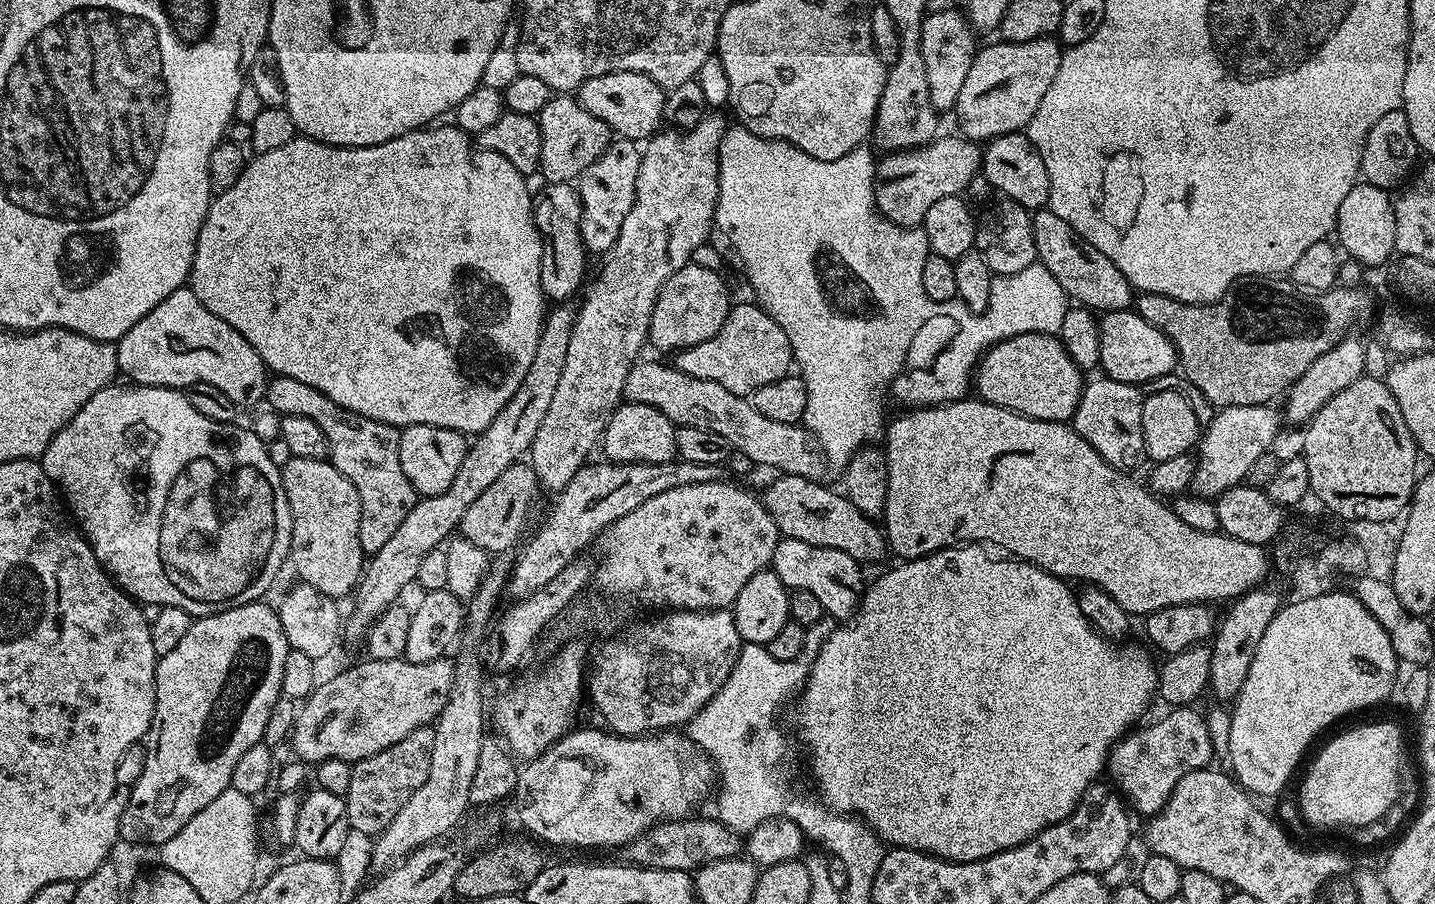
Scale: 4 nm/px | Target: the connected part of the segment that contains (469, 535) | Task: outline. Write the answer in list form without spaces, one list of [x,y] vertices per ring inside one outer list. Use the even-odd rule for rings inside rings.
[[[517,462],[510,465],[506,474],[502,474],[502,478],[495,480],[472,503],[470,510],[462,514],[459,535],[487,554],[506,554],[504,552],[512,547],[515,549],[525,539],[529,531],[528,519],[531,518],[532,507],[536,504],[536,495],[541,495],[541,492],[540,483],[536,480],[536,472],[532,469],[531,463]],[[524,531],[526,531],[525,536]]]

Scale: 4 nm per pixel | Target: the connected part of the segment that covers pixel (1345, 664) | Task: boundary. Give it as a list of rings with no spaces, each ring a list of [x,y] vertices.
[[[1329,590],[1316,598],[1308,598],[1305,601],[1294,601],[1285,603],[1274,614],[1270,626],[1266,626],[1266,634],[1262,634],[1262,642],[1258,642],[1258,650],[1254,650],[1254,662],[1250,662],[1250,674],[1246,674],[1246,682],[1242,682],[1242,690],[1236,695],[1234,703],[1231,705],[1232,721],[1230,722],[1230,754],[1227,763],[1230,767],[1231,775],[1237,784],[1245,792],[1253,797],[1276,796],[1288,784],[1288,779],[1292,776],[1292,771],[1300,764],[1300,759],[1304,756],[1304,751],[1312,744],[1312,739],[1319,734],[1323,728],[1331,726],[1335,720],[1340,720],[1343,716],[1348,716],[1351,712],[1356,712],[1359,708],[1368,708],[1371,704],[1376,704],[1379,700],[1384,700],[1392,692],[1392,683],[1397,683],[1398,657],[1391,645],[1391,640],[1387,636],[1386,630],[1379,624],[1378,620],[1366,610],[1366,606],[1352,595],[1351,591],[1335,592]]]

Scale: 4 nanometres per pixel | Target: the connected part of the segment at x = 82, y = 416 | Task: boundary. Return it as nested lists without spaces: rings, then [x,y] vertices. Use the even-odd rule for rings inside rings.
[[[109,386],[98,390],[58,434],[46,446],[38,462],[46,470],[52,483],[56,485],[67,511],[74,517],[75,523],[84,534],[89,546],[94,550],[98,562],[105,572],[141,605],[178,606],[194,618],[213,616],[215,612],[225,612],[234,606],[250,604],[261,599],[260,596],[276,580],[280,567],[286,564],[292,550],[292,515],[286,502],[286,490],[282,486],[280,468],[270,462],[268,445],[259,440],[251,427],[236,428],[235,423],[223,424],[198,414],[194,406],[185,398],[183,391],[175,388],[146,388],[127,386],[116,388]]]

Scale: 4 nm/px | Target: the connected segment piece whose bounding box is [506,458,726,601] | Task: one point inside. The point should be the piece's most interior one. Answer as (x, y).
(599, 494)

